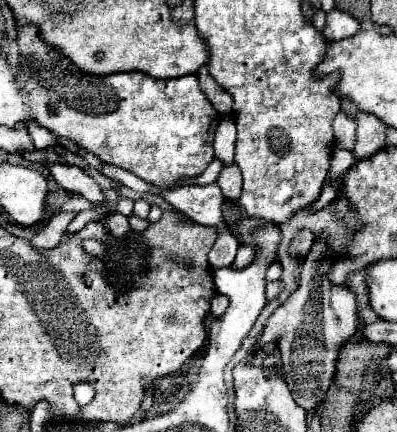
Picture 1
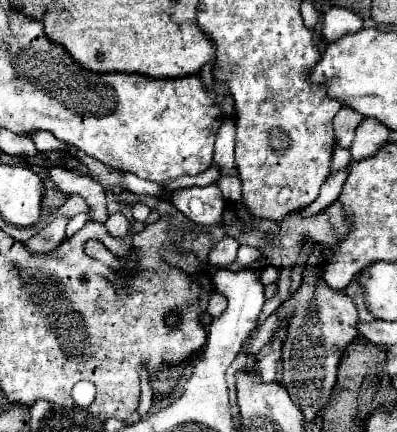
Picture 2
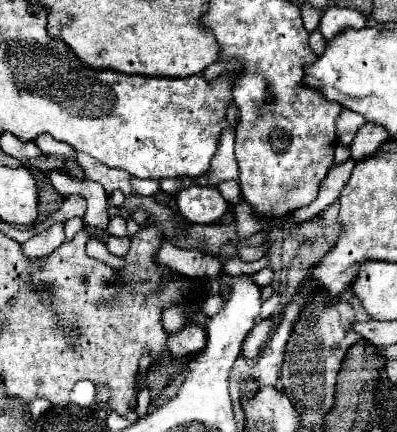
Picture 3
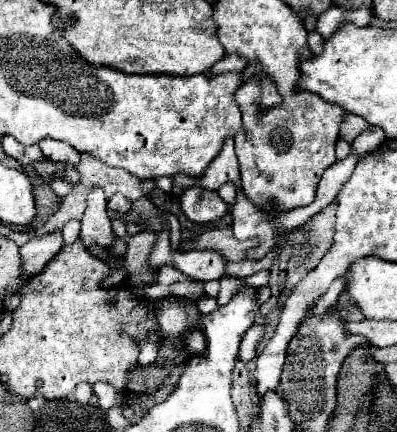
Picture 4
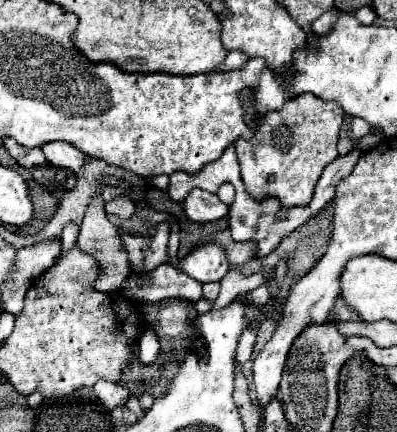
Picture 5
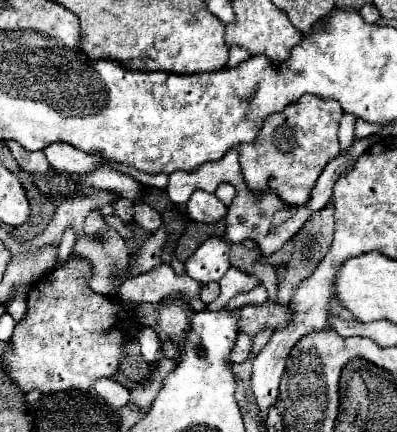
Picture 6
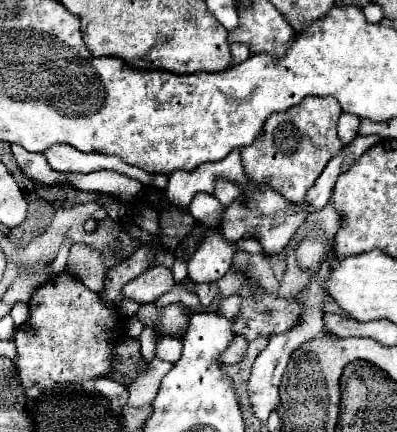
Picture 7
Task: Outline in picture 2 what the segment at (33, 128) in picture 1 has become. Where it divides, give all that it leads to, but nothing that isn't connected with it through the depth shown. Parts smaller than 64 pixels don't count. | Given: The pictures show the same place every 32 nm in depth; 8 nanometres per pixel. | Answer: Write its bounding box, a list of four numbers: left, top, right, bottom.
[32,130,68,152]

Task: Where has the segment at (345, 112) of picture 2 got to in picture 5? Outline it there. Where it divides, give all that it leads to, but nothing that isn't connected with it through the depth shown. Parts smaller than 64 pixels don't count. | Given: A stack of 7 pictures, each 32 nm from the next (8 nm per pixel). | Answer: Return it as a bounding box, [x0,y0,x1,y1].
[348,116,374,140]

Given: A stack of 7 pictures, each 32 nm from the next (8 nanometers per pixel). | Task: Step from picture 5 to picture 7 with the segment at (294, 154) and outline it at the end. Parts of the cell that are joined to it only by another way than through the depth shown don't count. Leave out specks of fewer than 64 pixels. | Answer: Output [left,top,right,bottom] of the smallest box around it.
[240,96,342,204]

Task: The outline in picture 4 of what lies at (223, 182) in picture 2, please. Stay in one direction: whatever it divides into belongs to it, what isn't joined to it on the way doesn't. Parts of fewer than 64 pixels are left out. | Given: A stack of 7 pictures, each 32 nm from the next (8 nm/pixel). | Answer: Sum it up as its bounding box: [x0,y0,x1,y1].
[218,182,236,205]

